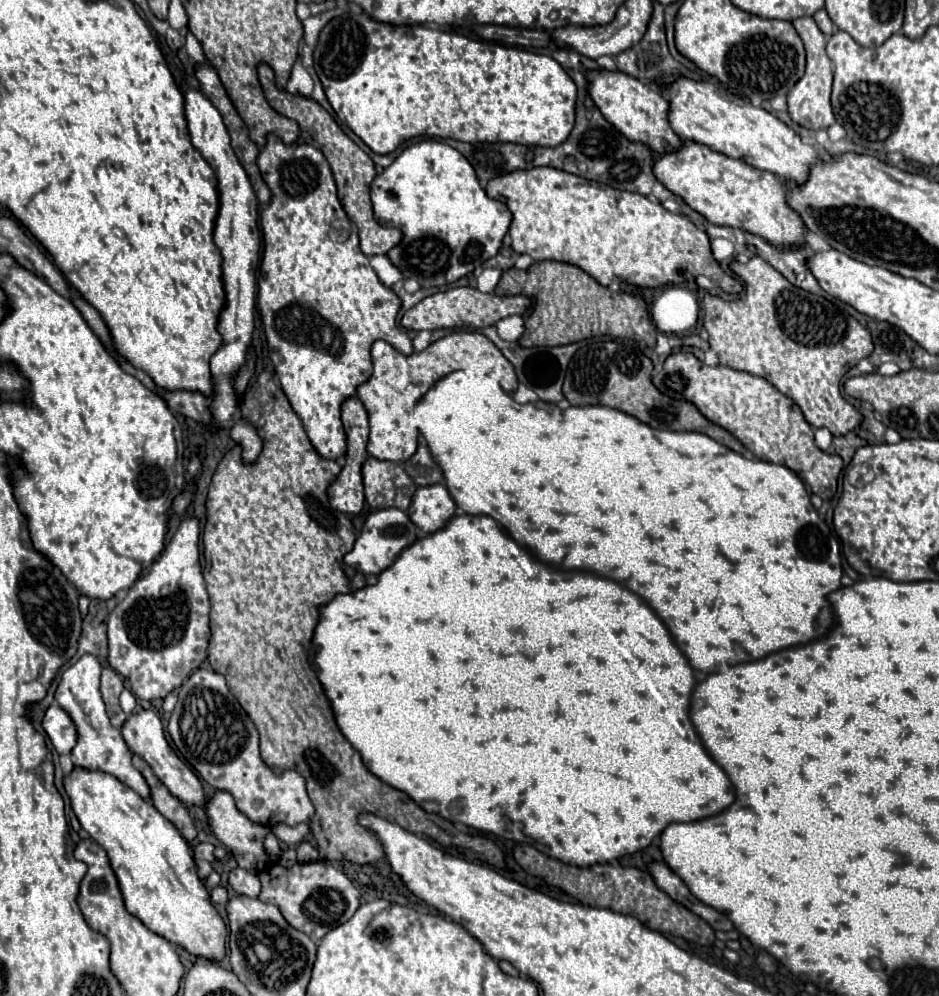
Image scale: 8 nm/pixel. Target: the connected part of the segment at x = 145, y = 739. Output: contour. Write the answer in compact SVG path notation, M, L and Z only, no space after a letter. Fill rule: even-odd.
M146 709L146 711L138 711L138 713L132 713L124 725L122 725L122 737L126 741L126 745L130 747L132 753L140 755L150 767L152 771L156 773L156 777L172 791L172 795L176 795L182 803L186 805L202 805L206 801L206 795L204 795L204 789L198 781L198 777L180 761L180 757L174 753L174 749L170 747L170 743L166 741L164 737L164 727L162 727L162 721L160 717Z

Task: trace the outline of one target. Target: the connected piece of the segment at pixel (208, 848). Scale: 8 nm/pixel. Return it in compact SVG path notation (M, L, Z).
M200 843L200 845L194 849L194 859L206 859L206 861L214 863L216 861L216 857L214 857L214 845L210 845L210 843Z

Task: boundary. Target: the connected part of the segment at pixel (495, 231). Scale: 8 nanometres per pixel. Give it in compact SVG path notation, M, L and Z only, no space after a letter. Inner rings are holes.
M430 139L408 145L392 161L392 165L374 177L370 195L376 221L384 227L398 227L404 235L402 241L386 253L386 257L402 271L406 279L416 279L424 289L450 285L494 257L512 221L508 207L502 201L490 199L480 187L474 167L464 155L446 143Z

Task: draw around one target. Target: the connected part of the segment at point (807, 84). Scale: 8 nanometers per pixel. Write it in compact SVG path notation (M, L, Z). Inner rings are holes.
M800 17L792 21L796 33L804 41L806 47L806 71L804 77L788 91L788 113L794 123L806 127L806 129L828 129L836 119L832 115L830 107L830 89L832 89L832 61L826 55L826 37L816 27L816 21L812 17Z

